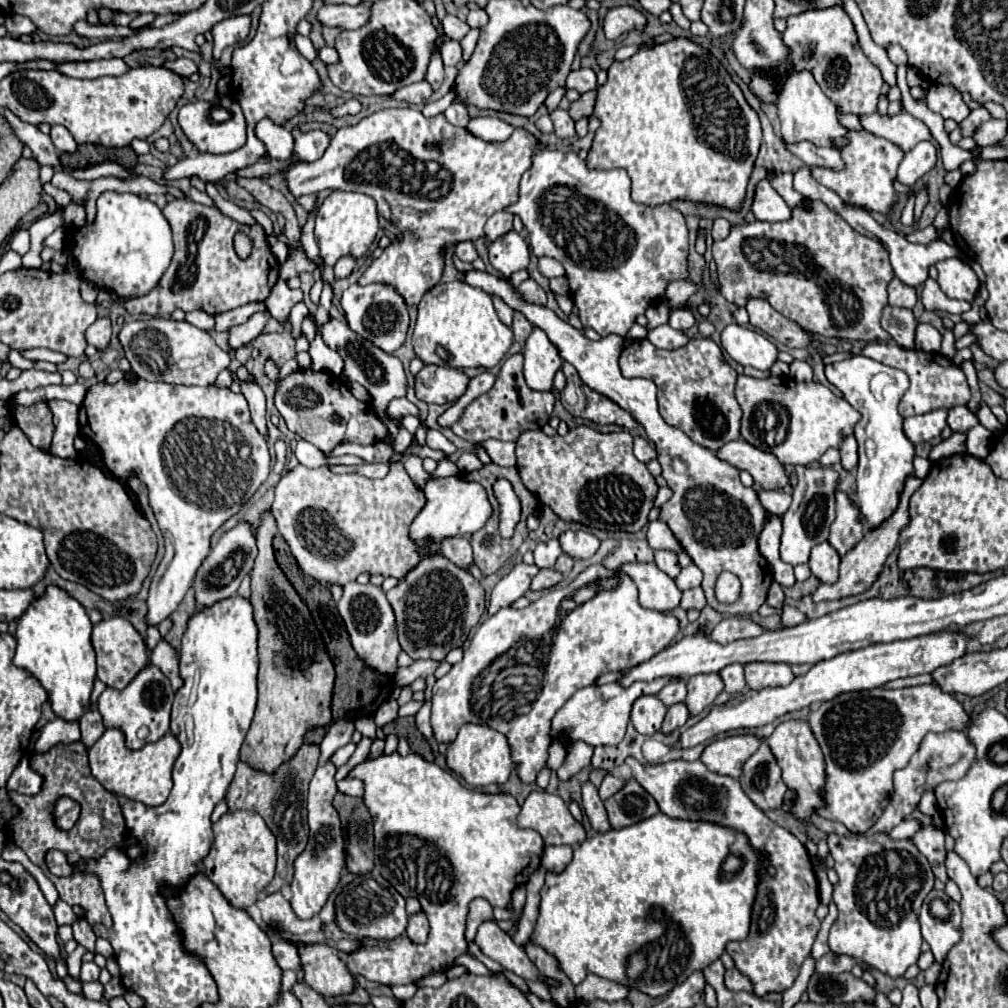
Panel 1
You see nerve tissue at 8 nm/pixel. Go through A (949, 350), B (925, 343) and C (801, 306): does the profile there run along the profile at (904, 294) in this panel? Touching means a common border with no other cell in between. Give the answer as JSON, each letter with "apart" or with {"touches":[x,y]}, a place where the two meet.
{"A":"apart","B":"apart","C":{"touches":[886,290]}}

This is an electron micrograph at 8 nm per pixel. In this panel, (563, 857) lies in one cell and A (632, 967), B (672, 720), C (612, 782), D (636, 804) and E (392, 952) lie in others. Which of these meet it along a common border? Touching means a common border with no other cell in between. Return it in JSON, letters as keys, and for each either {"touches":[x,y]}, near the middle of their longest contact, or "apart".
{"A":{"touches":[567,864]},"B":"apart","C":"apart","D":"apart","E":{"touches":[541,856]}}

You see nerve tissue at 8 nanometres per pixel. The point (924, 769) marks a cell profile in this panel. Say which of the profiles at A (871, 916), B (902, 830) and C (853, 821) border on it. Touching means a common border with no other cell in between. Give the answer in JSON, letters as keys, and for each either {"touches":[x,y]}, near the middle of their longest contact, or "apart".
{"A":{"touches":[875,832]},"B":{"touches":[898,823]},"C":{"touches":[905,766]}}

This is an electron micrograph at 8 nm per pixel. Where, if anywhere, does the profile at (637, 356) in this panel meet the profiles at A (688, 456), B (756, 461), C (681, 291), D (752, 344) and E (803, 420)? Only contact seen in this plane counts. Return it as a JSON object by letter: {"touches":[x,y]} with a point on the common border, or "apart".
{"A":{"touches":[658,403]},"B":{"touches":[727,442]},"C":"apart","D":{"touches":[722,351]},"E":{"touches":[739,405]}}

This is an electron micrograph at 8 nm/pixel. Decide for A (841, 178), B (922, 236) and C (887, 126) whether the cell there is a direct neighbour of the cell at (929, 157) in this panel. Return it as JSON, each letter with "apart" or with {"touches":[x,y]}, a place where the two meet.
{"A":{"touches":[898,166]},"B":"apart","C":{"touches":[917,143]}}

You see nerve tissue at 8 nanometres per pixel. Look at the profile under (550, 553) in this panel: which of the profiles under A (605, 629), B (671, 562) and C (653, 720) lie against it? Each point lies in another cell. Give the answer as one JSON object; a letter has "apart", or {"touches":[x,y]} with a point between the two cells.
{"A":"apart","B":"apart","C":"apart"}

